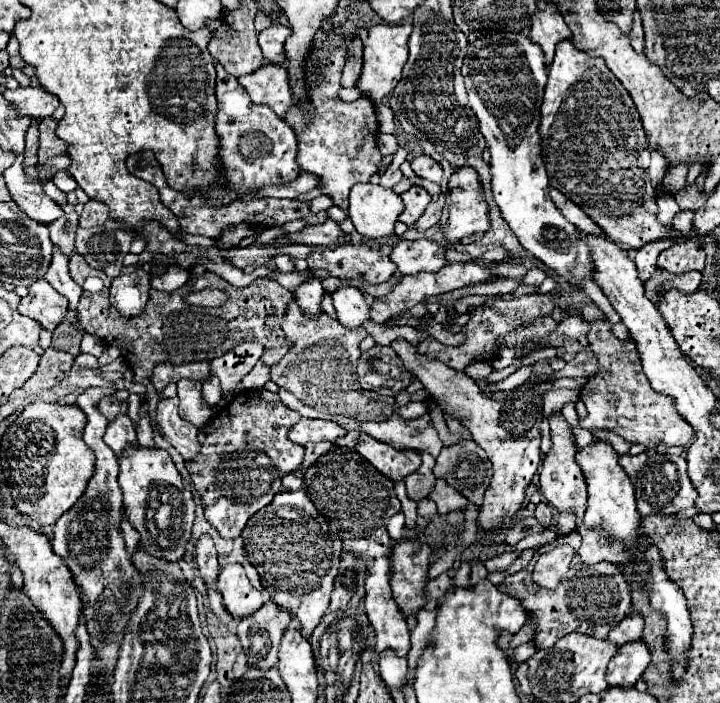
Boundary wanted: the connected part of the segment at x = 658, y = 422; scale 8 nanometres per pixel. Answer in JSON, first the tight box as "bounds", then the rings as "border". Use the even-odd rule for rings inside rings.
{"bounds":[579,321,695,449],"border":[[[595,321],[591,323],[589,331],[589,347],[599,361],[599,371],[591,375],[591,379],[579,393],[579,399],[587,407],[587,417],[579,419],[579,427],[589,425],[591,433],[611,431],[625,441],[633,445],[645,445],[647,449],[661,443],[665,443],[667,447],[687,447],[695,439],[693,427],[677,413],[673,397],[653,391],[639,363],[635,341],[619,341],[607,321]]]}

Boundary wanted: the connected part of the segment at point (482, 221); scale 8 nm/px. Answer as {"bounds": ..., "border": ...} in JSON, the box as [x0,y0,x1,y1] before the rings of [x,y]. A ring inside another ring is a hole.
{"bounds":[439,167,489,243],"border":[[[463,167],[449,177],[449,189],[445,195],[445,205],[443,205],[439,227],[449,243],[461,243],[463,237],[485,233],[489,229],[489,209],[483,197],[481,179],[471,167]]]}

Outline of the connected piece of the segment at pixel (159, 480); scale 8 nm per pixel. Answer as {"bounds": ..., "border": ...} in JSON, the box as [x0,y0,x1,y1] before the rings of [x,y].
{"bounds":[119,443,195,561],"border":[[[129,443],[119,457],[119,485],[123,489],[123,505],[131,525],[141,533],[141,543],[167,561],[179,561],[185,553],[195,519],[195,501],[187,485],[165,449],[139,447]]]}

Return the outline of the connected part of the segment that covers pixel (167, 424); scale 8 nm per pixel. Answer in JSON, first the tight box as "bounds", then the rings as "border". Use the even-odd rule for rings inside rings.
{"bounds":[157,399,199,461],"border":[[[163,399],[157,405],[157,425],[161,435],[183,455],[185,461],[193,459],[199,453],[197,427],[187,423],[177,413],[177,399]]]}

